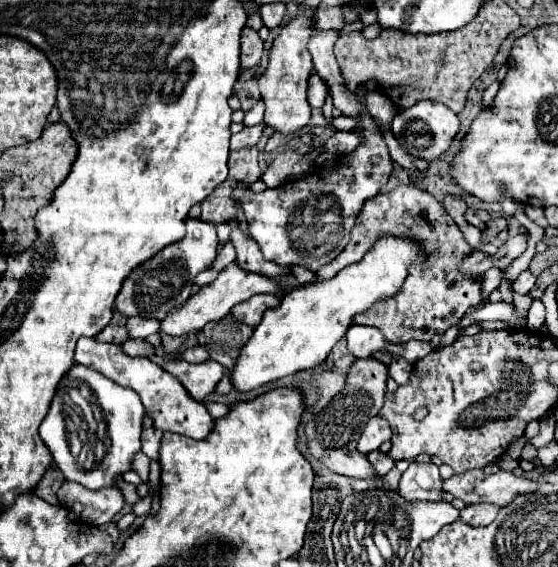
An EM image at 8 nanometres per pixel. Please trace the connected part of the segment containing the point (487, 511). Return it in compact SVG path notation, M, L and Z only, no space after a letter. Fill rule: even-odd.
M486 503L466 505L460 511L460 519L466 521L466 523L470 523L470 525L488 525L498 515L498 511L500 511L500 507L486 505Z

